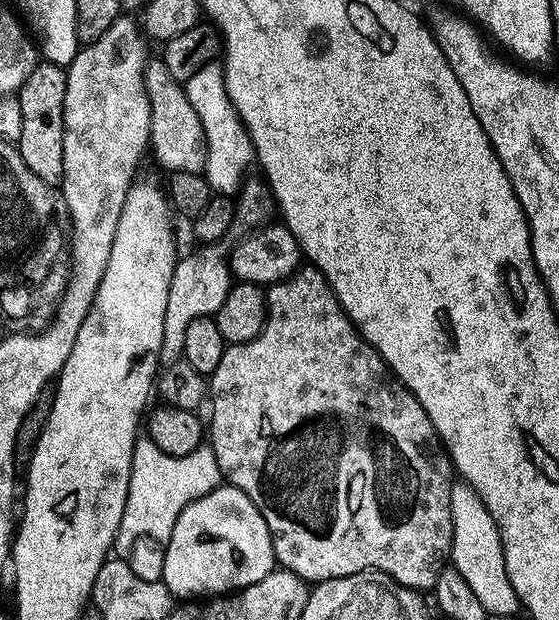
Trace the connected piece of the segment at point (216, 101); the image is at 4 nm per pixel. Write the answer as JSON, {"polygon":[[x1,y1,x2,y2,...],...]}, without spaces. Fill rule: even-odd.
{"polygon":[[215,61,207,63,187,79,184,91,190,104,201,117,202,129,206,133,206,165,203,175,216,194,236,194,244,179,247,165,254,162,254,151,248,131,242,119,228,99,222,66]]}

